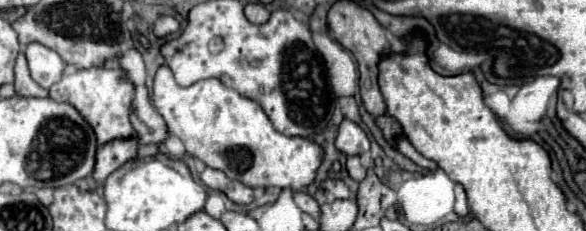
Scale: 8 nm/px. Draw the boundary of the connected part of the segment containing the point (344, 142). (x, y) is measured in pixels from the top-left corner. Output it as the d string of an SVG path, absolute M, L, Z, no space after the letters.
M344 119L340 129L338 129L338 137L336 137L336 147L344 153L344 155L362 155L364 151L370 149L370 141L366 137L366 133L352 121Z

